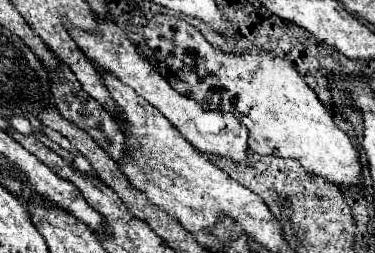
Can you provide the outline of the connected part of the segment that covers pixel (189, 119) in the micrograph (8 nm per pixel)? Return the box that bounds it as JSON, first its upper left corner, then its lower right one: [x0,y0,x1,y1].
[70,22,248,162]

